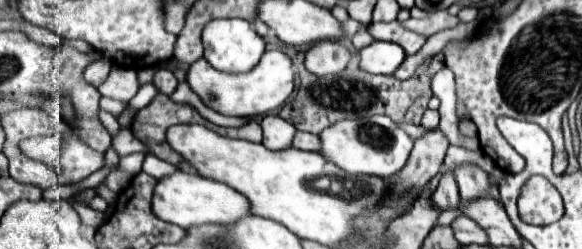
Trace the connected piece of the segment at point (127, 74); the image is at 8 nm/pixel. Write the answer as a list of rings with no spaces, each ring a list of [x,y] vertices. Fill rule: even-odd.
[[[114,66],[108,80],[98,88],[102,96],[110,96],[114,100],[130,102],[140,88],[136,70],[124,68],[124,66]]]

